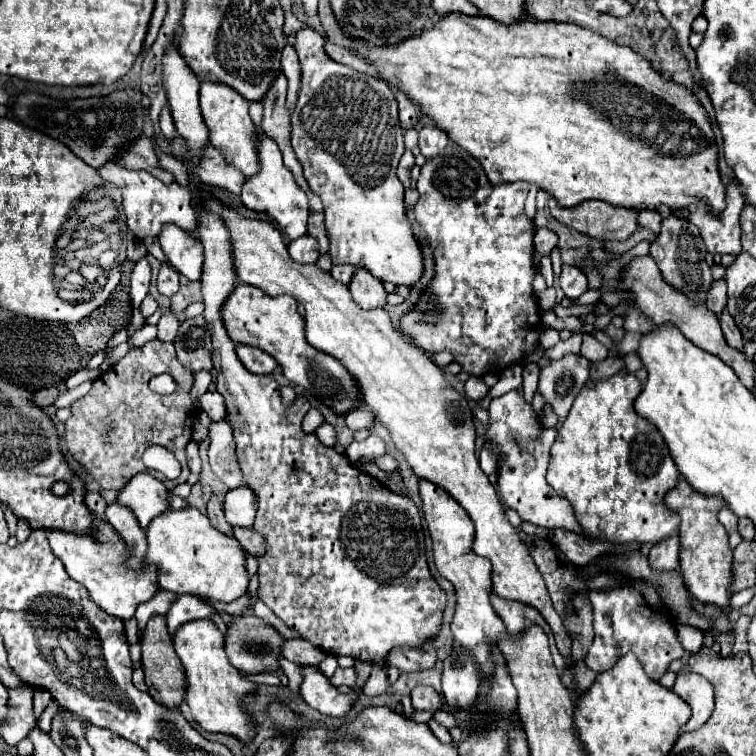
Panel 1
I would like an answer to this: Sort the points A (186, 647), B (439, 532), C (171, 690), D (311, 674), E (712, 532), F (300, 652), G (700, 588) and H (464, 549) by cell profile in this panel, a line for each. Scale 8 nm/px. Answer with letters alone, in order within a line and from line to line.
A
B H
C
D
E G
F

